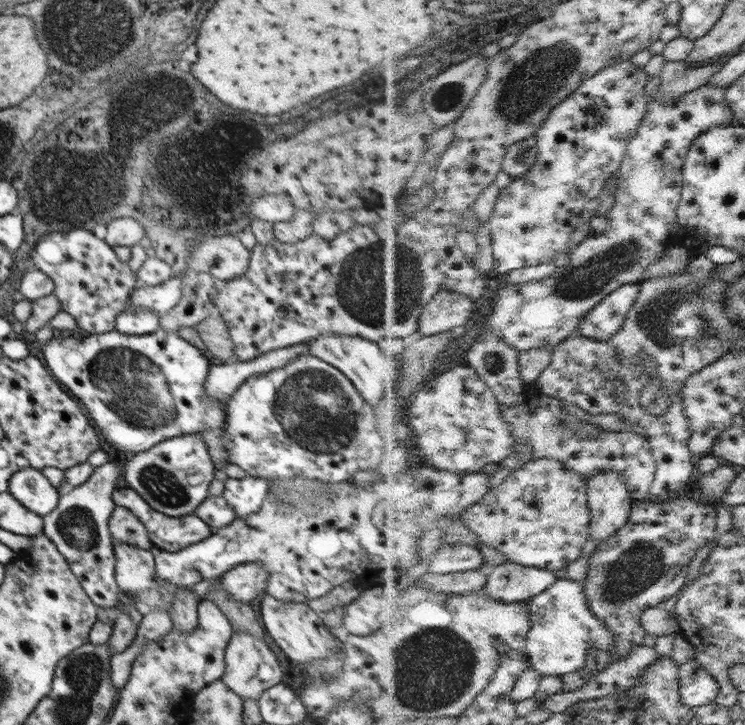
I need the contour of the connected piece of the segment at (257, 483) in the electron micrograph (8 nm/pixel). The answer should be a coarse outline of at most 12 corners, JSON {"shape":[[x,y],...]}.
{"shape":[[247,475],[224,482],[222,496],[247,518],[268,495],[268,479]]}

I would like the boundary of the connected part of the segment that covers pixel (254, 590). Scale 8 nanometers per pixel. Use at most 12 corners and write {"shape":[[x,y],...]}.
{"shape":[[248,562],[222,575],[224,590],[249,603],[267,592],[262,564]]}

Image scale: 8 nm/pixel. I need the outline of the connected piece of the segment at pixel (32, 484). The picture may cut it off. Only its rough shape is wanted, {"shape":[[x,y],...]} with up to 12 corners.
{"shape":[[26,467],[7,490],[27,510],[52,513],[60,492],[41,470]]}

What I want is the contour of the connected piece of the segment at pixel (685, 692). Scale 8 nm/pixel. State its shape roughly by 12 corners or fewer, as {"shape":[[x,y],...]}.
{"shape":[[698,658],[683,665],[680,692],[693,707],[714,702],[720,681]]}

